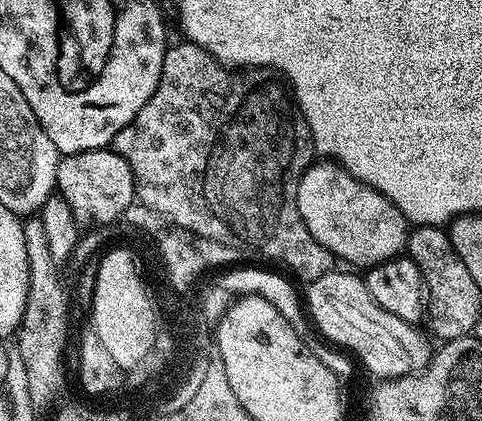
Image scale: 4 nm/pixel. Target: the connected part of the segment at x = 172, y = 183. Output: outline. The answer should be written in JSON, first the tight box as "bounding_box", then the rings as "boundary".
{"bounding_box":[111,40,334,284],"boundary":[[[181,40],[178,46],[170,45],[163,56],[163,72],[151,100],[147,100],[147,104],[143,104],[143,108],[139,108],[137,115],[114,136],[111,146],[119,156],[123,156],[127,160],[127,164],[131,168],[136,201],[147,208],[156,208],[156,210],[164,210],[165,213],[169,213],[171,220],[182,229],[204,238],[226,242],[228,246],[238,248],[250,246],[251,249],[258,250],[263,257],[274,258],[275,261],[290,266],[305,284],[315,281],[319,276],[328,274],[330,270],[334,269],[333,253],[314,240],[311,232],[307,232],[307,224],[303,224],[303,216],[299,216],[297,189],[299,180],[315,158],[313,137],[290,87],[274,71],[264,66],[230,68],[188,40]]]}

